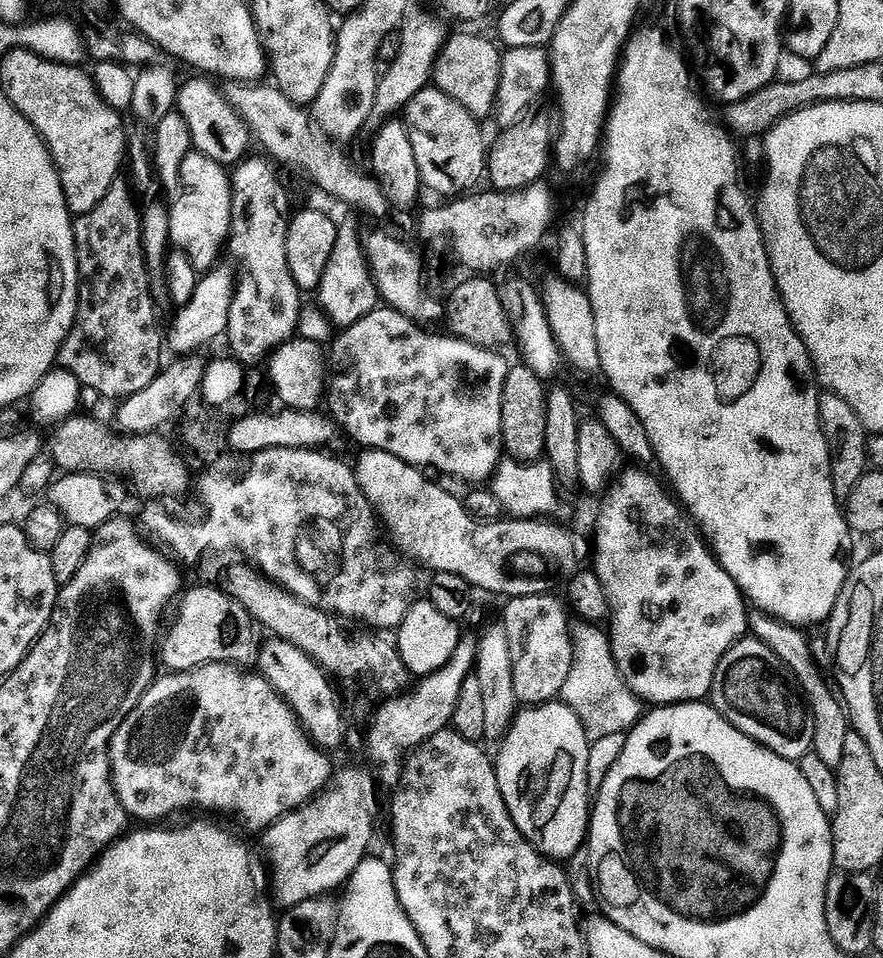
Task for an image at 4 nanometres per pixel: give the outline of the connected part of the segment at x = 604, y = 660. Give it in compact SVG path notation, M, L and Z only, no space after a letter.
M577 619L571 625L574 658L562 693L563 703L580 719L589 741L607 738L610 734L625 734L642 719L642 701L628 689L616 665L609 633L602 628L584 619Z

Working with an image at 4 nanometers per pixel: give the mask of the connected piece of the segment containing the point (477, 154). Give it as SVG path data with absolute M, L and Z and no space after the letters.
M427 86L407 103L402 123L408 130L410 146L414 146L414 158L425 189L433 188L438 195L452 198L463 193L463 188L478 183L480 176L482 180L486 172L486 148L484 152L481 125L454 98Z

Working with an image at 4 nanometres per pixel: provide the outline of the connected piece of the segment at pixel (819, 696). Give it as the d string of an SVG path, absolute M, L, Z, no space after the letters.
M756 610L750 616L750 632L755 639L763 640L766 646L770 646L774 650L774 654L778 654L782 658L782 662L786 662L789 670L795 672L800 680L800 685L804 687L816 719L816 733L812 743L815 755L820 756L833 770L839 769L846 754L846 738L850 731L850 717L845 705L837 697L837 701L832 697L832 692L828 689L828 684L824 681L819 666L812 661L812 652L808 649L803 634L800 633L803 631L776 619L775 616L768 615L767 612Z

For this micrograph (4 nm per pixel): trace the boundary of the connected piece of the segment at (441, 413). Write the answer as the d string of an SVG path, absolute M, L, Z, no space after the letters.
M377 306L370 314L366 314L354 326L343 329L339 333L340 337L332 344L332 354L330 350L330 383L326 389L326 407L328 406L331 419L335 421L341 429L344 428L357 440L364 450L375 450L394 454L402 462L413 465L421 470L437 468L440 472L445 472L448 476L457 476L460 480L480 480L476 482L491 481L497 473L497 468L504 452L503 442L503 392L506 386L510 361L500 350L483 348L478 344L471 344L466 340L458 340L451 334L444 336L431 336L428 332L423 332L416 320L411 316L405 316L403 312L389 310L384 306Z

